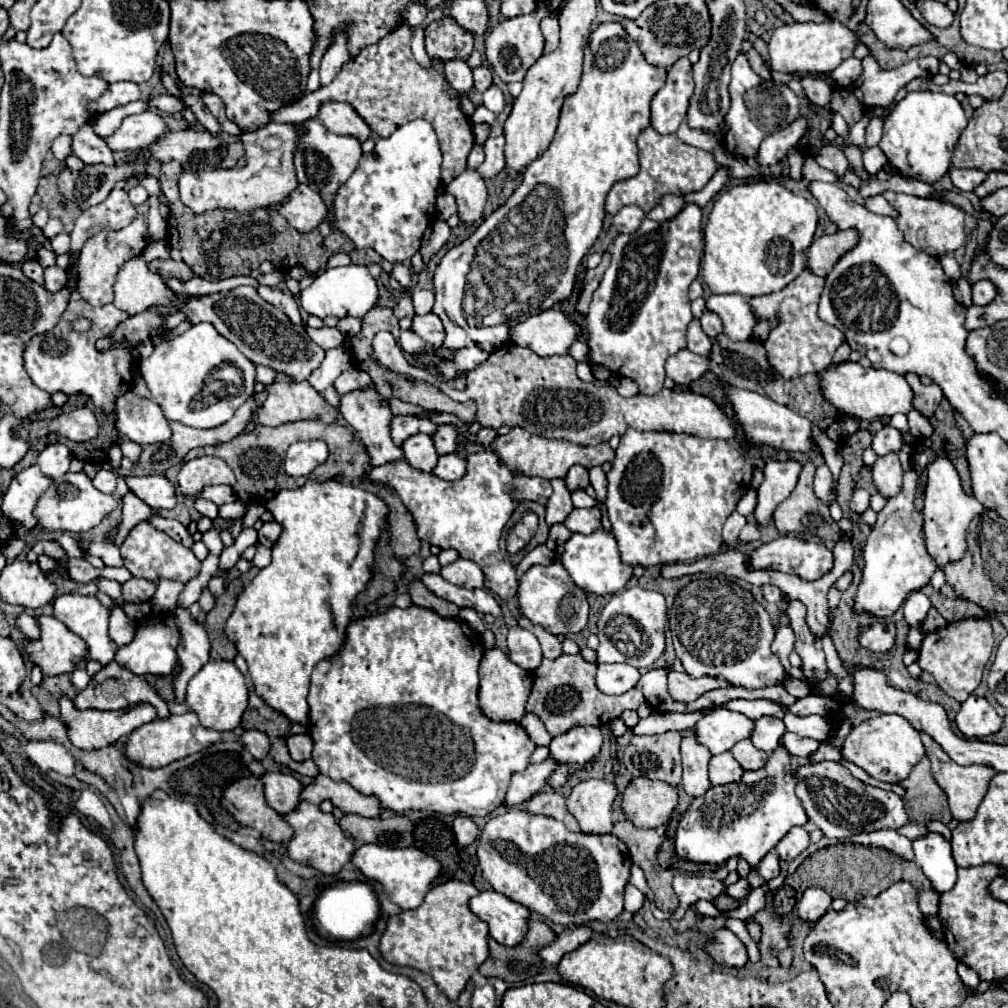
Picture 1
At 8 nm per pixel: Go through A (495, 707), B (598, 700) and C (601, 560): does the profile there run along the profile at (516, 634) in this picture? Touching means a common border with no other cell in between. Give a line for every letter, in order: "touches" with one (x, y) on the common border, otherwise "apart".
A: touches (516, 663)
B: touches (537, 665)
C: apart

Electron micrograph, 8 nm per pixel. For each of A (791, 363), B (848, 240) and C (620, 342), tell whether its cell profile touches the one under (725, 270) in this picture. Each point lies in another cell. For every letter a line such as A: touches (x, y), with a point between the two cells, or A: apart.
A: touches (779, 289)
B: touches (805, 253)
C: touches (703, 252)

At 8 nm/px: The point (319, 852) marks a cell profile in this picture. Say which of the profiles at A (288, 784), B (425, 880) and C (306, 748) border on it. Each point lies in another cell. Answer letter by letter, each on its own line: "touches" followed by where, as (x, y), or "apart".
A: touches (292, 810)
B: touches (352, 853)
C: apart

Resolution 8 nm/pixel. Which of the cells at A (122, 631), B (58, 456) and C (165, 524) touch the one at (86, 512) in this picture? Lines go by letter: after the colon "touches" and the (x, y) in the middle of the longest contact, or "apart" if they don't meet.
A: apart
B: touches (62, 475)
C: apart

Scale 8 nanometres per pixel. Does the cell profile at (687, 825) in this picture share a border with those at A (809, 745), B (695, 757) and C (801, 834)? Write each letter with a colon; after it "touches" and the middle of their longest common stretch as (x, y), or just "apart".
A: touches (785, 748)
B: touches (703, 793)
C: touches (786, 833)

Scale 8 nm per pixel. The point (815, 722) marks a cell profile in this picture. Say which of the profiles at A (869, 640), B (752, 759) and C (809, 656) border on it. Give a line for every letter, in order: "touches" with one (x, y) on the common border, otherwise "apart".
A: apart
B: apart
C: apart

